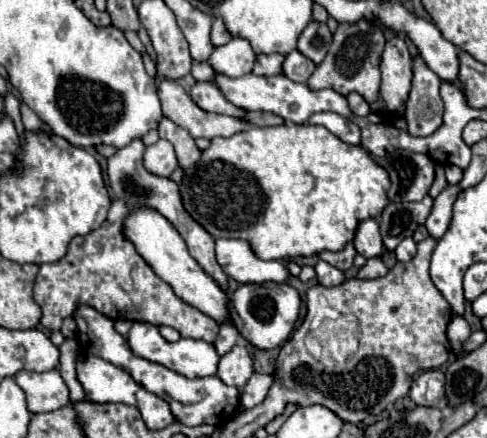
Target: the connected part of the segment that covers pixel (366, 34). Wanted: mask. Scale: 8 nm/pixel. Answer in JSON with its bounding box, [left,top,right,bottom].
[308,20,384,104]

